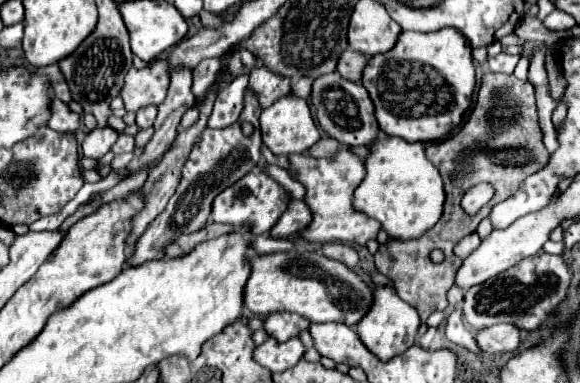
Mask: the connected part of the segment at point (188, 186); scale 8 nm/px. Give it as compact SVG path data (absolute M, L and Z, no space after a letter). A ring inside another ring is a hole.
M247 87L245 99L243 99L243 111L233 125L229 125L225 129L205 129L201 133L199 141L193 145L189 157L181 169L181 179L179 179L175 195L169 199L165 211L151 223L151 227L147 227L145 235L135 245L129 265L141 265L143 261L159 259L159 257L163 257L163 249L171 239L175 239L179 235L195 233L201 227L205 227L205 223L209 221L215 197L257 167L257 163L261 159L261 145L263 145L261 129L259 129L261 111L263 109L259 105L259 99L255 97L255 91L251 91ZM243 123L251 123L255 127L251 135L243 135L243 129L241 129Z

